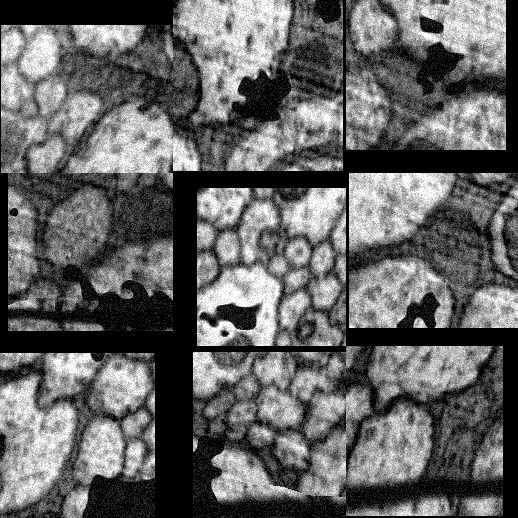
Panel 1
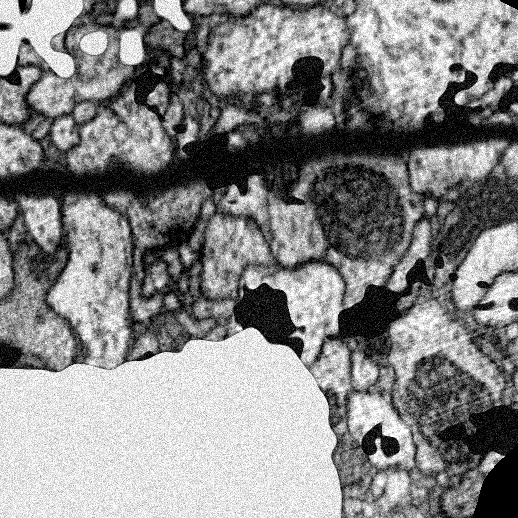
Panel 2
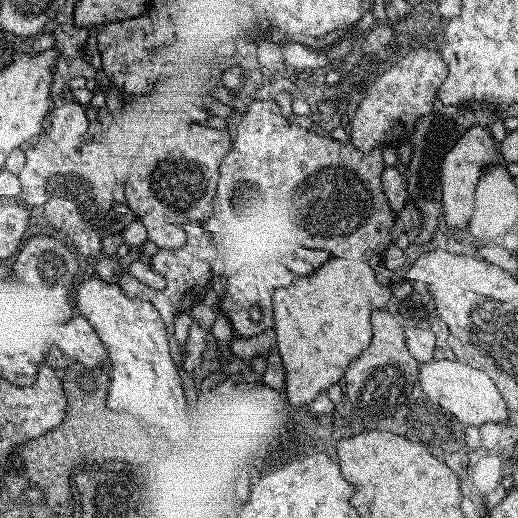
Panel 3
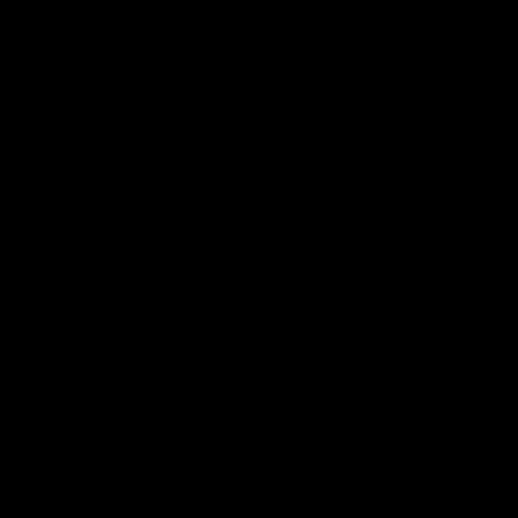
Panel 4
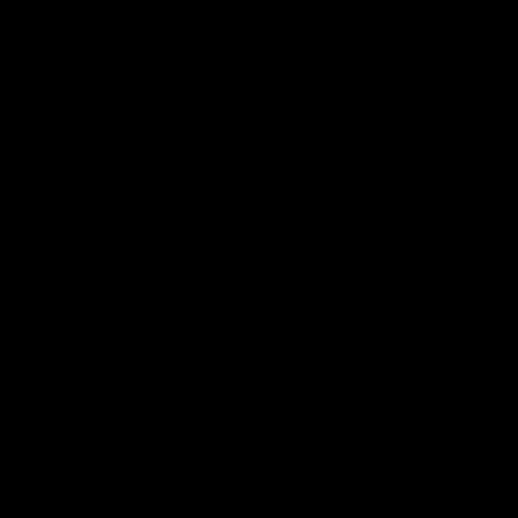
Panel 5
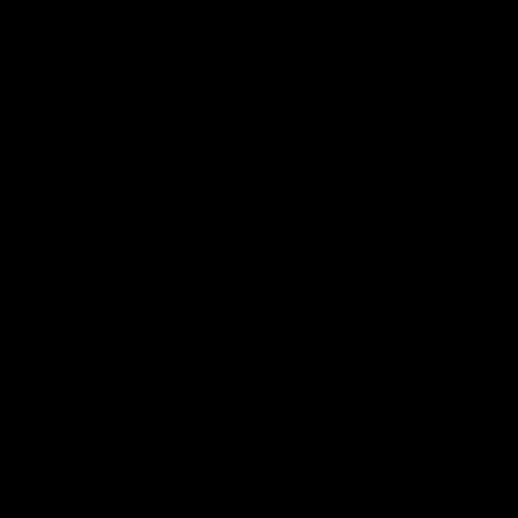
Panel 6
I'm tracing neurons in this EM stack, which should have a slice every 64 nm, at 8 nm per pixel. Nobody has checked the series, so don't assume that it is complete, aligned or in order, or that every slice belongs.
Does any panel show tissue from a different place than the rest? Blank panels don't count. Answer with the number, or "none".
1

